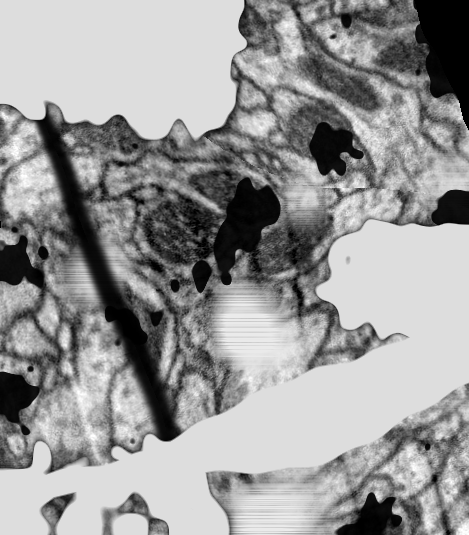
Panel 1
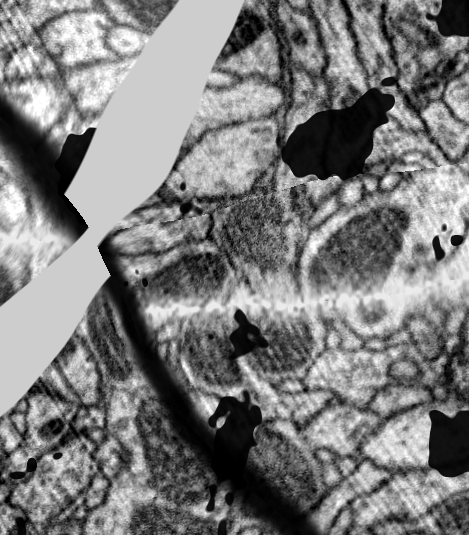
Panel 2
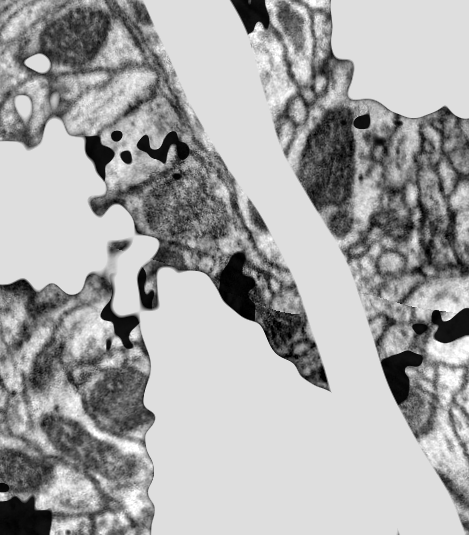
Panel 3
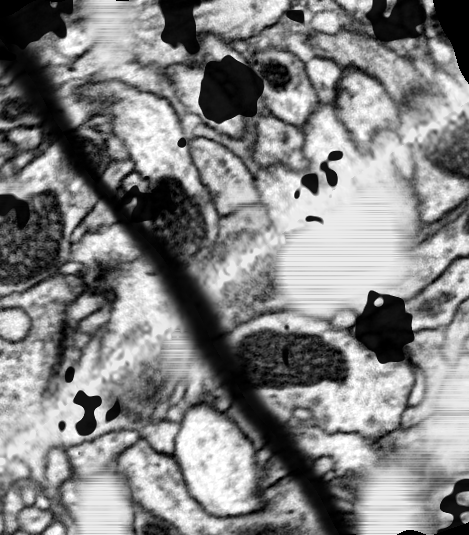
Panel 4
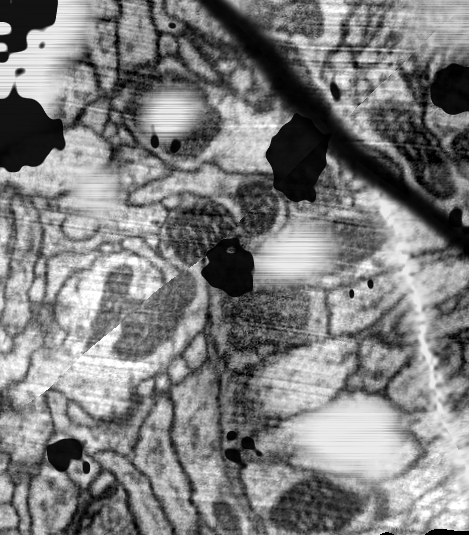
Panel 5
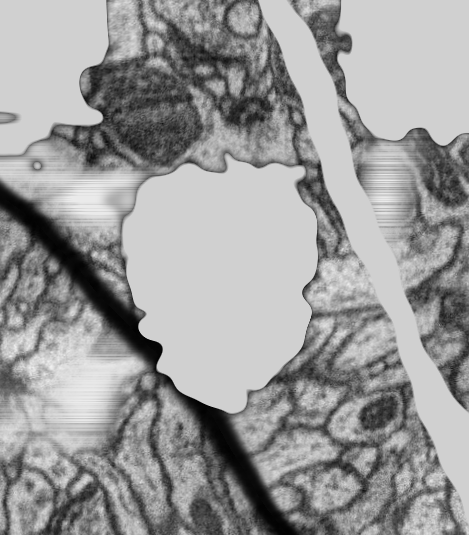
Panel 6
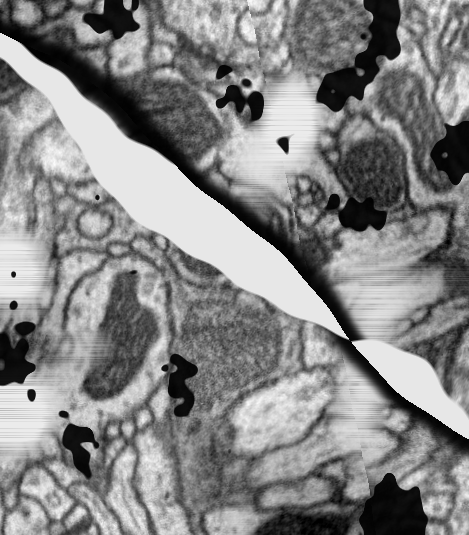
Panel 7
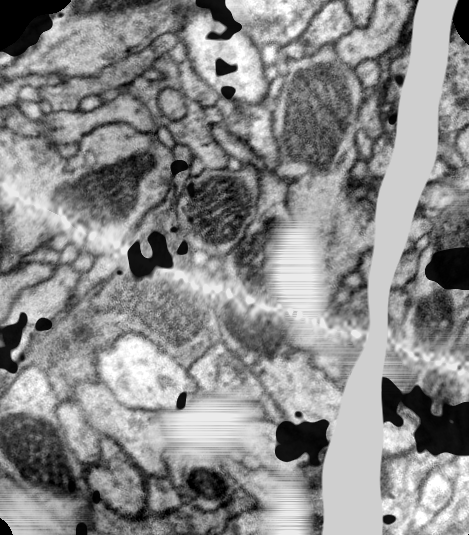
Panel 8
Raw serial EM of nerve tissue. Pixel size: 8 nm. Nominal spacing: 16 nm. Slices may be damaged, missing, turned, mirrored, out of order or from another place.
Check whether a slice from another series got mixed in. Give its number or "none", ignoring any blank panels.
none

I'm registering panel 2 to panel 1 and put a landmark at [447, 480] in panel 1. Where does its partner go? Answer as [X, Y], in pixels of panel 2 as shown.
[54, 6]

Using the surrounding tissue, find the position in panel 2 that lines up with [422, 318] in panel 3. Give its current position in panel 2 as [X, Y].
[379, 408]

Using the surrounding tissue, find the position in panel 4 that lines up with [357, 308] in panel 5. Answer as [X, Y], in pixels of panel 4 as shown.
[228, 178]

